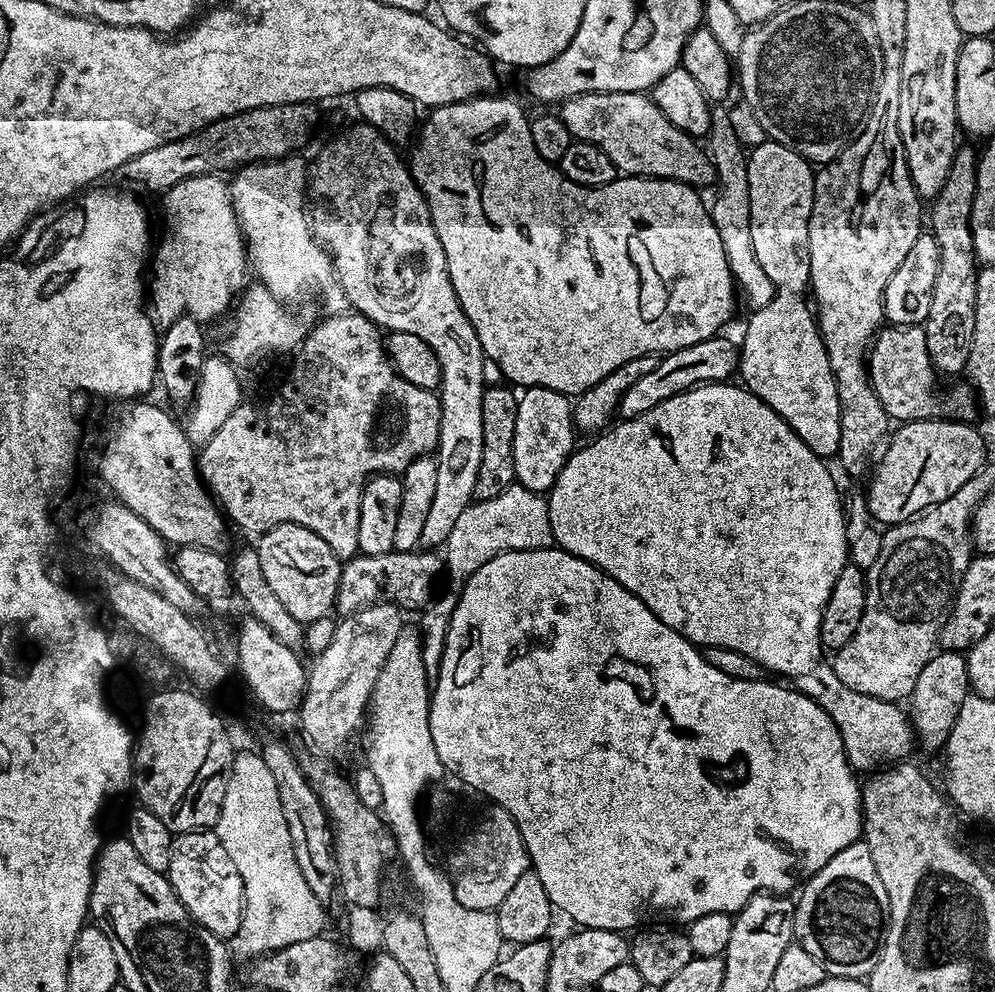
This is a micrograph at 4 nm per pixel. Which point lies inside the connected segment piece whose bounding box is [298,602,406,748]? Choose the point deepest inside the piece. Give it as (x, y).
(339, 684)

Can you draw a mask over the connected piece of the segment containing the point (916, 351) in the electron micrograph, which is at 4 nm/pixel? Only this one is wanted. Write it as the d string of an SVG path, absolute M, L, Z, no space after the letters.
M894 324L891 326L881 327L880 331L876 333L871 345L870 351L867 358L868 375L872 377L872 388L878 394L878 402L882 402L882 406L886 410L886 414L893 421L896 422L907 422L910 420L935 420L937 418L941 420L958 420L961 422L972 422L975 421L977 412L978 416L978 393L975 388L972 387L971 383L963 382L964 384L956 384L960 382L952 382L949 388L939 388L936 385L936 379L938 379L938 373L936 367L930 362L928 357L928 351L926 350L926 334L924 333L923 327L919 324Z

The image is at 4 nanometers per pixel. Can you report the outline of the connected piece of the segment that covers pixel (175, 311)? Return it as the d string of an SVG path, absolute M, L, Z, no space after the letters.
M214 174L188 176L169 188L162 200L166 224L171 228L169 260L158 260L153 268L151 265L146 302L149 319L158 332L163 332L186 311L206 326L231 309L250 278L247 245L232 208L227 181Z

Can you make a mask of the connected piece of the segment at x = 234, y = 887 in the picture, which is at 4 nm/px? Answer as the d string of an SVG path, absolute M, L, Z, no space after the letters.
M213 831L185 832L173 839L167 878L196 923L223 940L235 936L244 910L244 883Z

